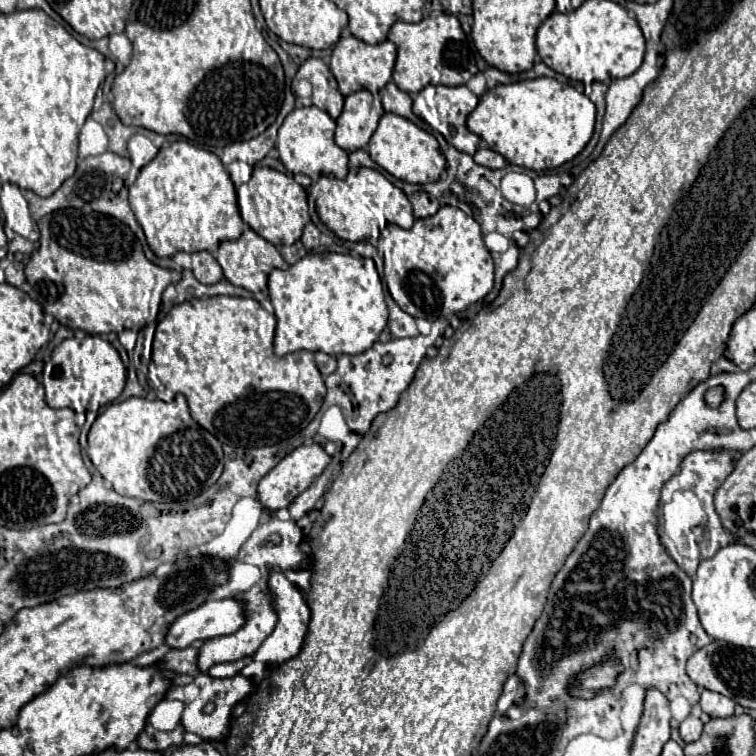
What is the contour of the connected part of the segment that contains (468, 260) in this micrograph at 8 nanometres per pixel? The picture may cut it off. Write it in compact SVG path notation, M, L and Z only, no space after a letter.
M445 205L433 217L417 219L411 229L383 227L379 249L383 249L389 293L411 317L443 319L465 311L493 289L493 259L483 243L479 223L457 207Z

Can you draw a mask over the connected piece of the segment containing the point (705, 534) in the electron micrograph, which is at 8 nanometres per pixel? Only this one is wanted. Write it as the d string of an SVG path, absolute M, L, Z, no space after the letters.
M695 451L681 463L681 471L669 479L661 491L659 503L659 535L669 555L687 573L697 571L703 559L713 557L721 547L729 545L733 537L721 527L719 515L713 509L713 493L733 471L733 461L727 451Z

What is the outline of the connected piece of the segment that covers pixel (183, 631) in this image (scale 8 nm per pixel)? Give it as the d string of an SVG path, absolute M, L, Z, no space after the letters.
M221 599L221 601L207 601L197 609L191 609L175 623L171 623L165 645L171 649L185 649L193 641L207 641L213 637L235 633L243 625L243 605L237 599Z

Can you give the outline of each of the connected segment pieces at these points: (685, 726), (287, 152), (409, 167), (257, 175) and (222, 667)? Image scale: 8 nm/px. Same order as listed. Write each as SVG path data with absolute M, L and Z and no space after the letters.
M689 715L689 717L687 717L683 723L681 723L679 733L681 733L681 739L683 739L685 743L693 743L695 739L699 739L701 729L703 729L703 723L699 721L699 717Z
M315 105L293 109L279 127L279 139L277 139L279 159L283 161L285 169L291 173L309 175L313 181L319 179L321 175L333 175L345 179L349 171L349 153L335 145L333 133L335 133L335 121L325 111L317 109Z
M385 113L381 117L379 127L369 143L369 155L389 175L393 175L395 179L401 179L405 183L413 183L413 185L435 183L439 179L441 171L445 169L445 155L441 153L437 139L431 133L417 127L415 123L403 119L401 115L395 115L395 113Z
M255 167L249 183L237 189L237 203L243 221L275 247L293 245L303 235L303 227L311 221L307 213L307 193L289 173L269 167Z
M245 657L239 661L233 663L221 663L212 666L207 674L213 678L227 678L237 674L239 669L243 668L247 663L251 663L253 657Z

